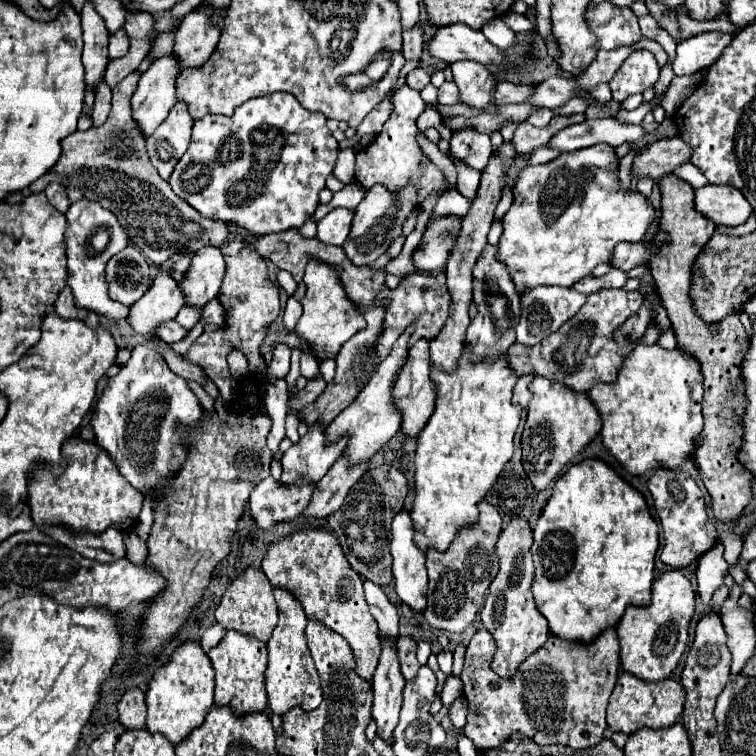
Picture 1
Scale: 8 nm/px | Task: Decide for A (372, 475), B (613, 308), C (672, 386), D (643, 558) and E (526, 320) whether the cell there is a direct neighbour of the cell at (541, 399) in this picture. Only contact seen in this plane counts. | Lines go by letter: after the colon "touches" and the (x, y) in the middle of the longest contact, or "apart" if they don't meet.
A: apart
B: touches (550, 378)
C: touches (596, 410)
D: touches (558, 476)
E: apart

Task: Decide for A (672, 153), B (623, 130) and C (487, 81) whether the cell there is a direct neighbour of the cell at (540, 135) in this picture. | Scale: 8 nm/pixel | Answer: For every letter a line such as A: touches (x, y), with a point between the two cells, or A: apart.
A: apart
B: touches (563, 128)
C: apart

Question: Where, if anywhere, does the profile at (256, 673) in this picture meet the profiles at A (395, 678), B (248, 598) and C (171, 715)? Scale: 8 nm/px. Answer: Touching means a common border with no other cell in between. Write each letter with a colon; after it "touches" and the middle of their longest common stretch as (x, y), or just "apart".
A: apart
B: touches (247, 635)
C: touches (214, 676)

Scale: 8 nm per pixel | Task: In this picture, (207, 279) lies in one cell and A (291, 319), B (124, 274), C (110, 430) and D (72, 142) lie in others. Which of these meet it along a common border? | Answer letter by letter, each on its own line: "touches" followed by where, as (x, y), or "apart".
A: apart
B: apart
C: apart
D: touches (205, 246)

